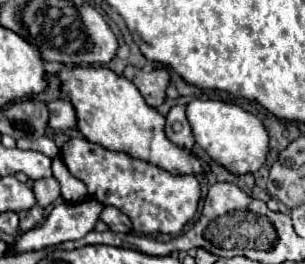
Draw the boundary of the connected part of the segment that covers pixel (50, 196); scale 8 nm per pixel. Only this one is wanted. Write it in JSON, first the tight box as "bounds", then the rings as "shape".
{"bounds":[32,177,60,207],"shape":[[[50,177],[50,179],[38,179],[32,189],[36,193],[38,205],[42,205],[42,207],[54,203],[60,197],[60,183],[54,177]]]}

